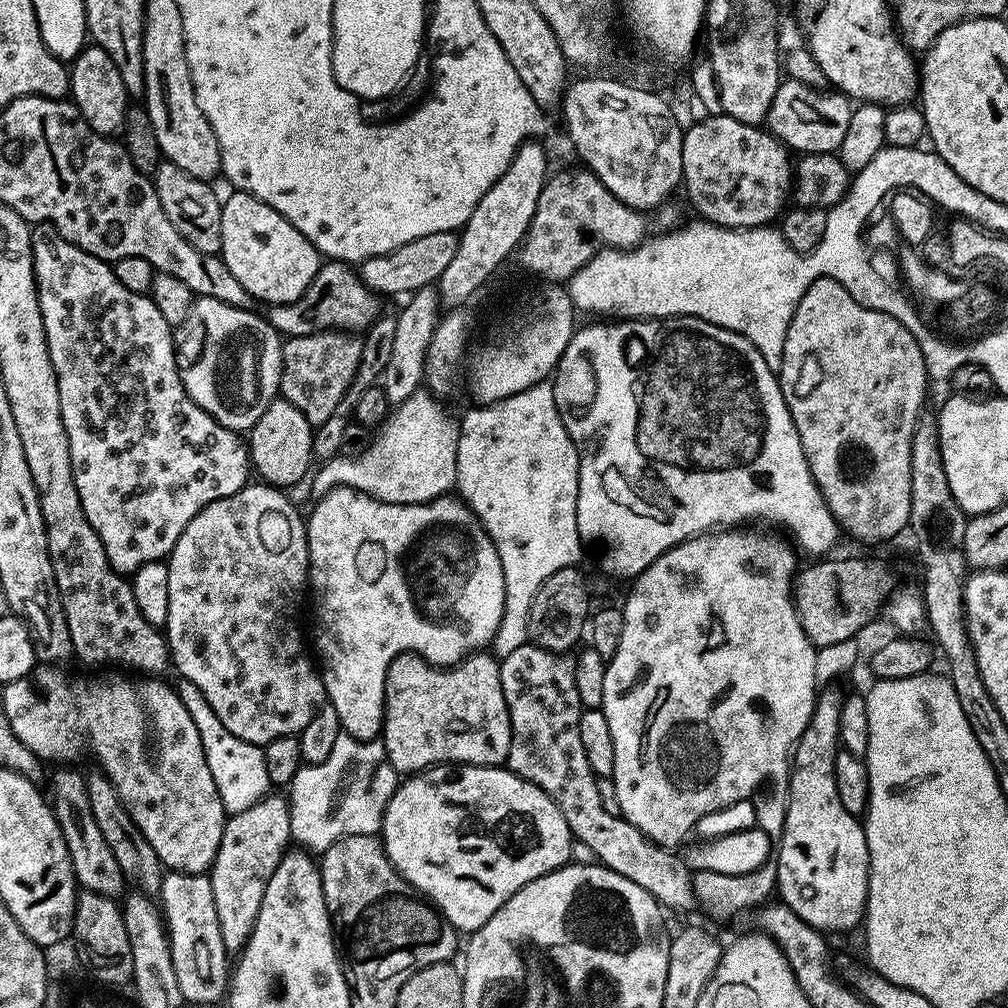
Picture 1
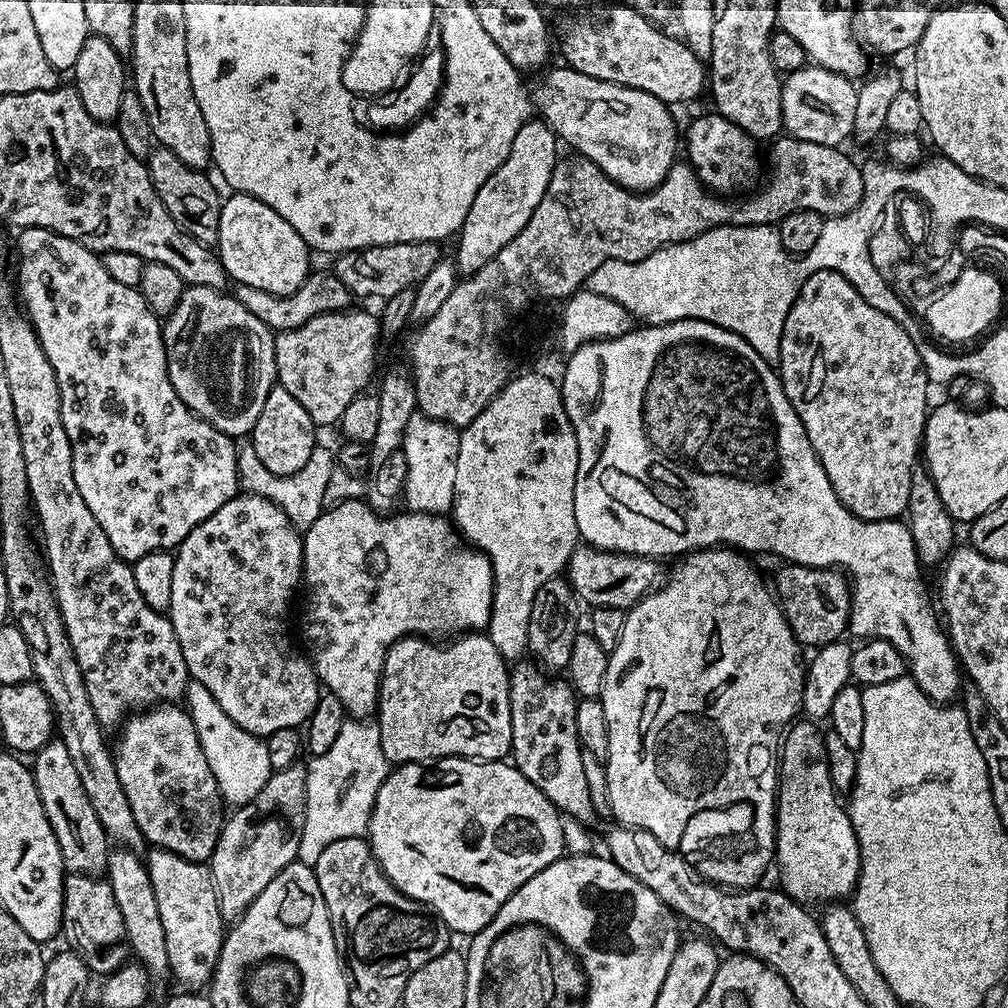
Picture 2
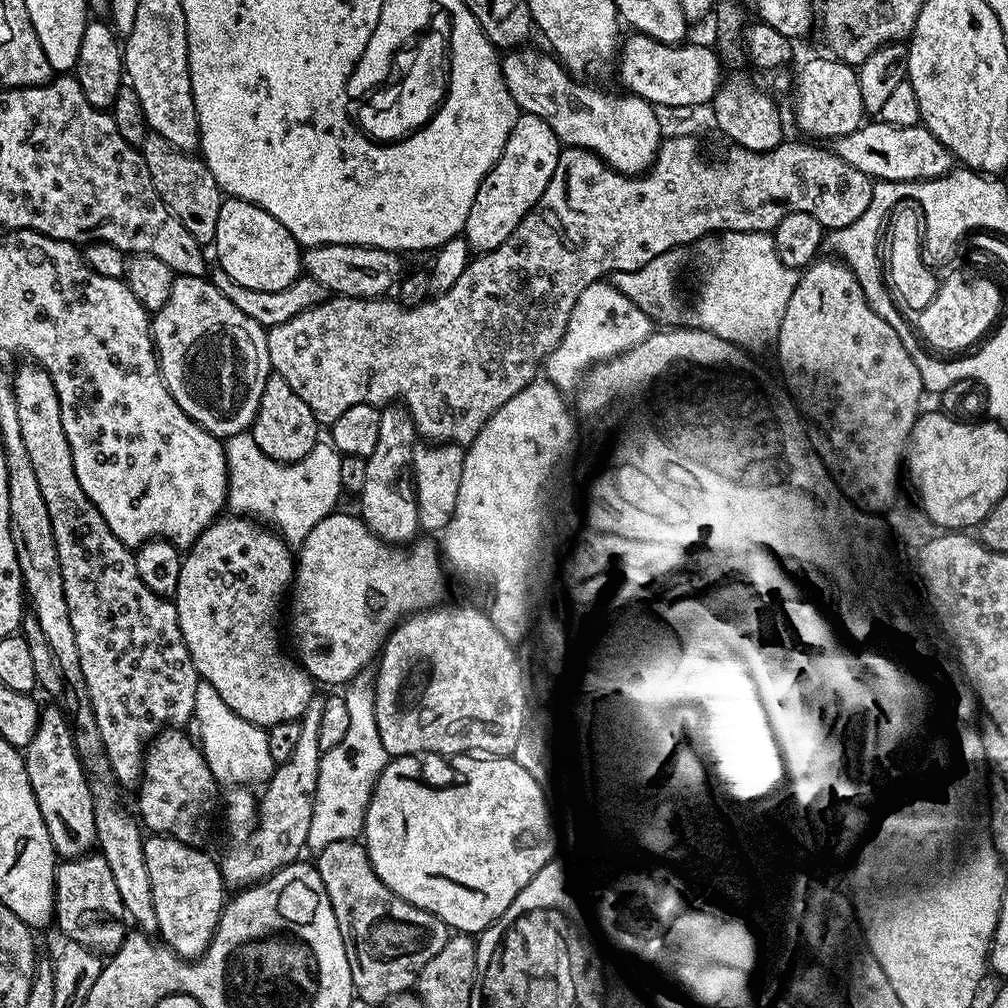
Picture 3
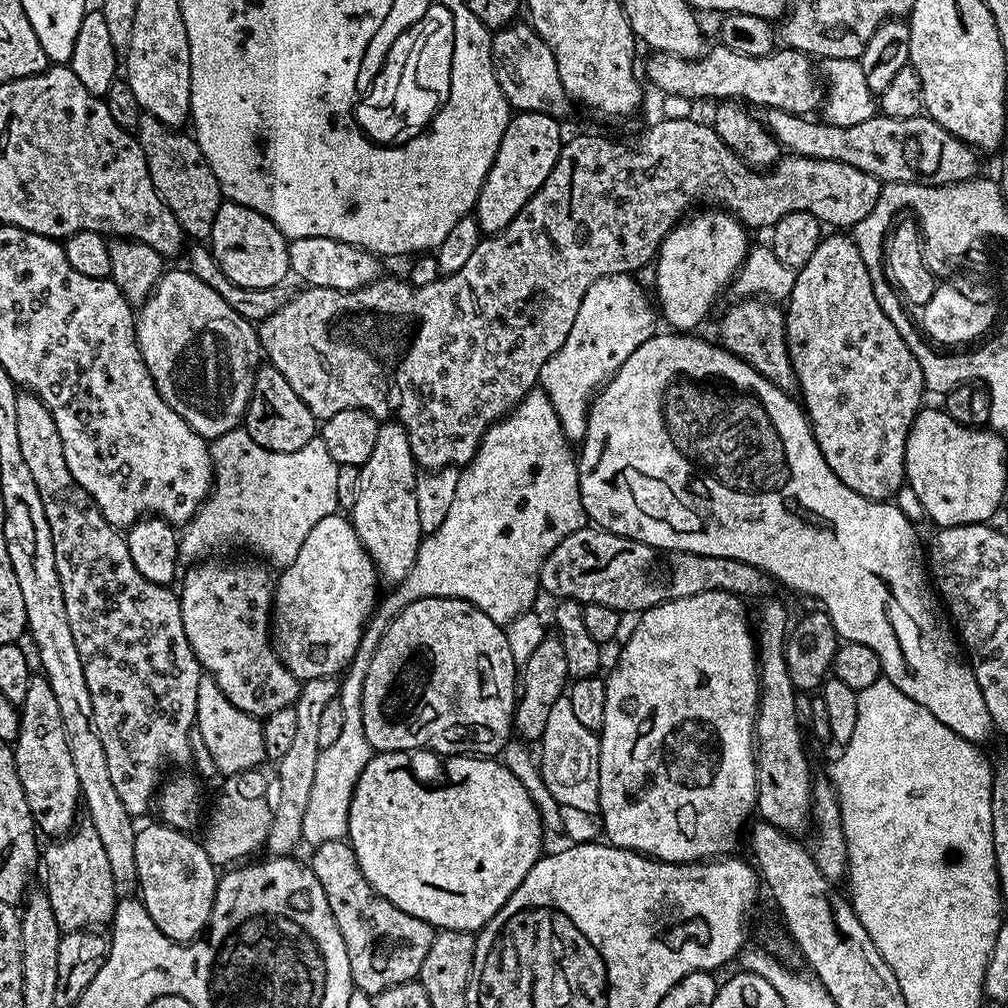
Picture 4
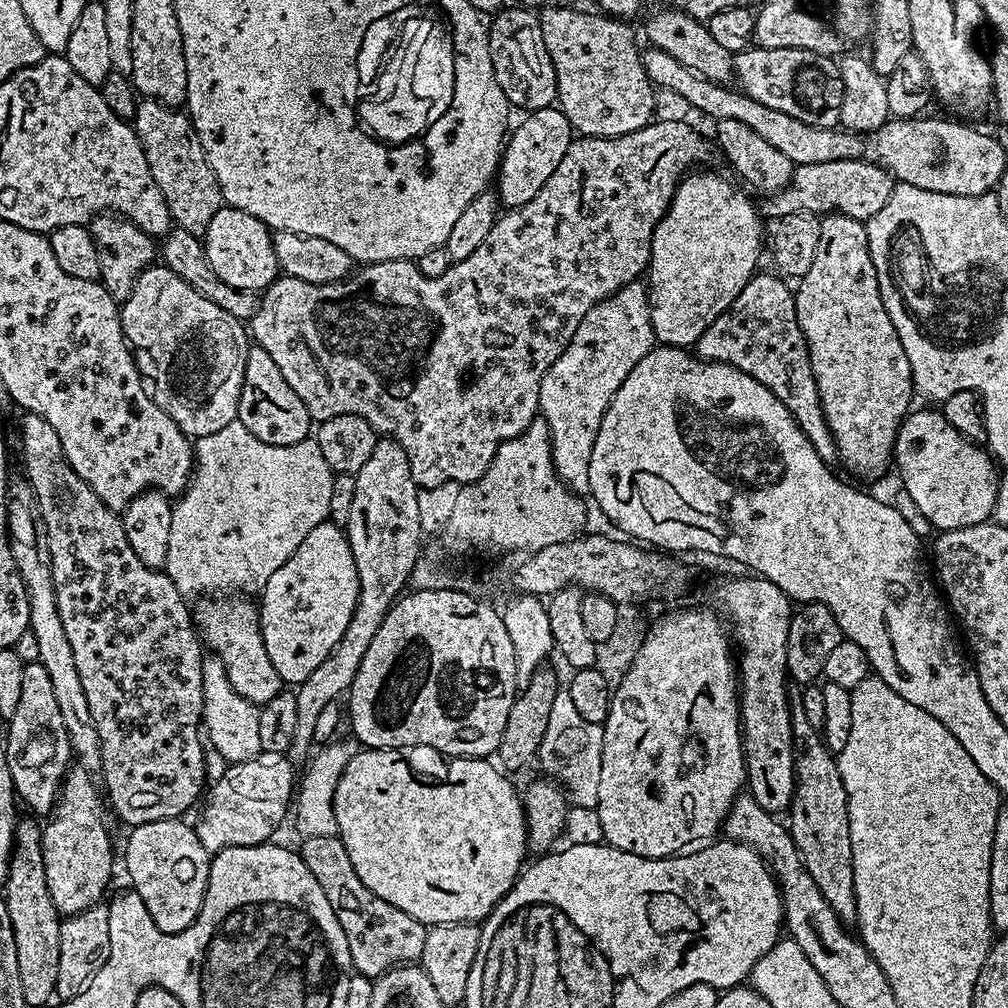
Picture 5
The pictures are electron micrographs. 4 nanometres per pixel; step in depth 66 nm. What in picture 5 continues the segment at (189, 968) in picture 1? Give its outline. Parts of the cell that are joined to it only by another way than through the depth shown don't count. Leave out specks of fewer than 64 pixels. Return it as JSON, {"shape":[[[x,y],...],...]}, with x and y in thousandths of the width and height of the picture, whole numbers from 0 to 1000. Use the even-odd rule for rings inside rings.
{"shape":[[[182,813],[158,813],[136,817],[130,822],[127,834],[123,837],[123,861],[127,864],[126,876],[131,884],[145,895],[145,903],[149,903],[149,911],[153,911],[153,919],[162,925],[180,925],[196,911],[196,903],[202,894],[206,878],[206,858],[208,847],[196,835],[196,827],[189,816],[182,817]]]}

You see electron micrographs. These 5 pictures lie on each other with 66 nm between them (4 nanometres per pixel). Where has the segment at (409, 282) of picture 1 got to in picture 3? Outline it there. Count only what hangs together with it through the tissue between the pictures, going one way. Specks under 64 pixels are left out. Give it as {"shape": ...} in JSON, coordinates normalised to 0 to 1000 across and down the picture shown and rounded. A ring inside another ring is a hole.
{"shape":[[[317,242],[301,251],[300,266],[312,280],[318,282],[326,291],[335,294],[360,294],[377,296],[394,285],[397,275],[402,273],[403,265],[398,251],[364,246],[350,242]]]}

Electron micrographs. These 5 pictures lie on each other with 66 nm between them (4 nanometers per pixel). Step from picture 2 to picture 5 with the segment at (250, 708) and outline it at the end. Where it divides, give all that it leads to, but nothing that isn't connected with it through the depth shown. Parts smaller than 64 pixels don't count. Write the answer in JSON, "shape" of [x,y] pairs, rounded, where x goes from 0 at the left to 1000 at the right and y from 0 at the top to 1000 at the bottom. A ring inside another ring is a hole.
{"shape":[[[226,589],[221,593],[202,593],[192,603],[194,626],[205,646],[212,649],[224,661],[224,673],[228,673],[228,681],[244,692],[244,696],[260,699],[268,696],[280,686],[280,676],[276,665],[268,657],[268,649],[264,649],[264,637],[258,624],[258,605],[249,594],[238,589]]]}

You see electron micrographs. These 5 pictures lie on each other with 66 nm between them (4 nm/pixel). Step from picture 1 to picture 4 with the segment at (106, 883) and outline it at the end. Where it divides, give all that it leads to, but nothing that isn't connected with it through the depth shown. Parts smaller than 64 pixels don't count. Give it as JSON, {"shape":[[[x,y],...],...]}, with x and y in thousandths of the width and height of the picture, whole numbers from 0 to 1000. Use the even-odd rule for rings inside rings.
{"shape":[[[42,669],[33,670],[30,685],[26,685],[24,697],[19,699],[20,726],[14,735],[14,756],[18,760],[18,776],[22,776],[22,788],[26,788],[26,800],[30,800],[32,814],[48,831],[67,828],[77,816],[75,805],[80,805],[81,791],[77,768],[73,765],[73,752],[69,752],[69,740],[65,736],[65,724],[62,724],[62,707],[54,693],[54,685]]]}

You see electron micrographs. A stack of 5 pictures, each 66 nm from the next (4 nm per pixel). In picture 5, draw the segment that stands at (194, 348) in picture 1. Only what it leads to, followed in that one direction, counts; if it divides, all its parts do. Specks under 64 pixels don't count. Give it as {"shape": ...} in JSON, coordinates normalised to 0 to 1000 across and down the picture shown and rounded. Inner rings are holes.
{"shape":[[[152,264],[146,266],[139,274],[139,282],[155,282],[159,291],[155,298],[159,302],[175,301],[175,311],[171,314],[163,313],[160,317],[147,317],[144,321],[139,321],[139,293],[138,289],[131,290],[129,296],[122,299],[119,308],[119,318],[123,324],[123,334],[127,336],[128,342],[132,346],[144,349],[147,353],[155,353],[155,389],[153,385],[153,396],[159,402],[162,409],[168,409],[173,415],[173,419],[180,425],[184,433],[188,435],[197,435],[204,431],[212,431],[212,427],[220,427],[220,423],[228,423],[228,419],[234,416],[236,411],[236,395],[240,391],[240,379],[244,371],[244,351],[248,344],[248,333],[243,322],[236,315],[224,312],[224,308],[212,304],[208,296],[200,296],[196,288],[189,286],[177,272],[173,272],[168,266],[162,264]],[[172,333],[175,337],[183,337],[186,333],[194,333],[190,337],[190,358],[187,361],[187,370],[182,373],[179,369],[171,369],[171,353],[167,350],[167,345],[163,342],[163,337]]]}

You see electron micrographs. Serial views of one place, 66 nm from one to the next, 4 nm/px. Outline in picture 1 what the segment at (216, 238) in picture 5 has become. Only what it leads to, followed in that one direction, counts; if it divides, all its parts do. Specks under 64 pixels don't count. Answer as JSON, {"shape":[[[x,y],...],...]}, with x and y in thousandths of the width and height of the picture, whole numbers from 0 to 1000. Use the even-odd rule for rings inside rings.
{"shape":[[[234,188],[229,192],[231,194],[220,202],[220,244],[217,249],[224,264],[228,264],[228,272],[232,272],[232,276],[236,276],[236,280],[240,280],[240,284],[255,299],[263,298],[263,303],[293,300],[315,272],[319,261],[317,250],[287,218],[280,216],[276,208],[264,204],[264,200],[246,190]]]}

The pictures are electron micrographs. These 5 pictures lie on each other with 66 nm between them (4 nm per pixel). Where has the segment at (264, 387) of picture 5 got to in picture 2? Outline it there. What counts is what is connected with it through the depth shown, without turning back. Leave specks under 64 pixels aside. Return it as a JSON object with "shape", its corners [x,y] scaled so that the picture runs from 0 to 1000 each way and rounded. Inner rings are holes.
{"shape":[[[272,383],[268,391],[264,391],[264,399],[260,403],[260,411],[256,411],[256,419],[252,419],[248,430],[248,443],[260,462],[268,466],[268,470],[287,472],[296,470],[300,462],[308,455],[308,450],[315,443],[313,437],[315,422],[304,411],[304,407],[296,400],[296,395],[288,391],[288,387]]]}

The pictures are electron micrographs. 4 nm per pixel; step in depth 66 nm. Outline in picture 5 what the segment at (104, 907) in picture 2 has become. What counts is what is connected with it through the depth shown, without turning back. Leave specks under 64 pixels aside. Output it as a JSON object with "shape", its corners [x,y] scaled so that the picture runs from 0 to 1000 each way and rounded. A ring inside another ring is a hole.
{"shape":[[[68,761],[60,781],[60,793],[40,826],[46,879],[50,882],[54,899],[63,911],[100,896],[111,873],[111,833],[107,830],[107,817],[103,814],[105,794],[96,775],[94,778],[91,774],[94,774],[92,767],[85,763]]]}

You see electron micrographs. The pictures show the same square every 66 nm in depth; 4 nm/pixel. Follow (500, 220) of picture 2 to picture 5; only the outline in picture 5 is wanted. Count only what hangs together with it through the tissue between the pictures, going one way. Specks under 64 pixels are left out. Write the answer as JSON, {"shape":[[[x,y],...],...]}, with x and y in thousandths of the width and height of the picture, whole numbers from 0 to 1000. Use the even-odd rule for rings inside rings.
{"shape":[[[554,105],[535,107],[521,116],[512,128],[507,128],[490,175],[490,189],[501,207],[518,205],[538,188],[538,185],[542,185],[542,177],[554,169],[554,161],[558,161],[569,138],[567,122]]]}

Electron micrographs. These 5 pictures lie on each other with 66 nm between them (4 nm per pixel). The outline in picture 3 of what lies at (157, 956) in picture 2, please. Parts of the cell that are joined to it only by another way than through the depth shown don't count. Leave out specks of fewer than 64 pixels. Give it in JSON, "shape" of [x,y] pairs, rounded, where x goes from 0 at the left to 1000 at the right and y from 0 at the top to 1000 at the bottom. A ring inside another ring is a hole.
{"shape":[[[107,774],[90,775],[97,845],[105,851],[105,859],[109,859],[109,867],[113,867],[113,876],[117,879],[117,888],[121,891],[126,912],[130,916],[132,913],[134,916],[132,918],[138,924],[151,929],[156,926],[156,908],[153,907],[153,887],[149,887],[149,867],[145,867],[144,830],[139,829],[140,818],[133,810],[131,814],[130,808],[119,799],[119,794],[115,791],[116,783],[112,775]]]}

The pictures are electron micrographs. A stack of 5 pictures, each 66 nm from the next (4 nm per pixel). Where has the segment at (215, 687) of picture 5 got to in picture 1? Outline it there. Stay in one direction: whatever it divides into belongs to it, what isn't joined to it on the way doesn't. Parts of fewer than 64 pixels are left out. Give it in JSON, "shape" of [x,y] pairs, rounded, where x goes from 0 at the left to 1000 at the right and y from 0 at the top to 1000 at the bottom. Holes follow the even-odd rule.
{"shape":[[[179,673],[176,676],[173,682],[181,692],[181,700],[188,704],[188,712],[192,712],[196,720],[196,732],[200,732],[204,760],[208,760],[208,768],[212,768],[212,780],[216,780],[216,792],[220,792],[223,807],[248,804],[248,800],[252,800],[268,786],[261,741],[256,738],[246,738],[240,732],[232,732],[232,728],[228,728],[228,724],[220,720],[216,708],[208,704],[208,696],[200,692],[200,685],[196,685],[196,681],[192,681],[192,677],[188,675]]]}

